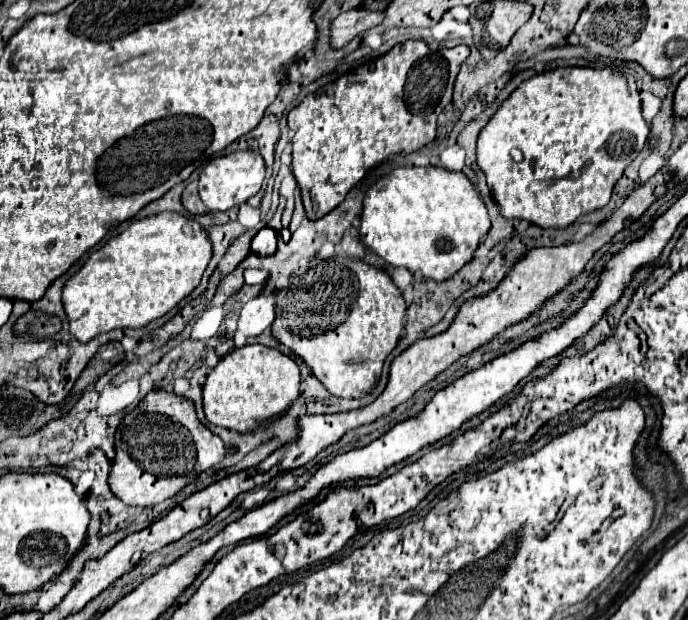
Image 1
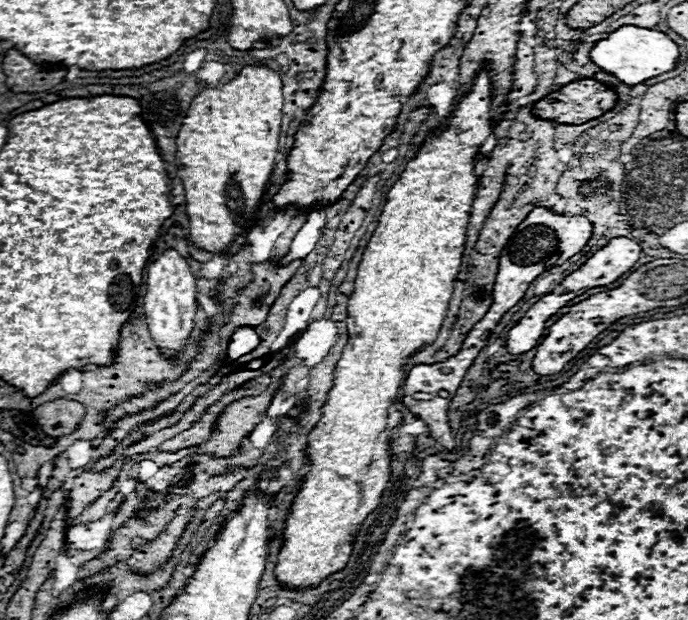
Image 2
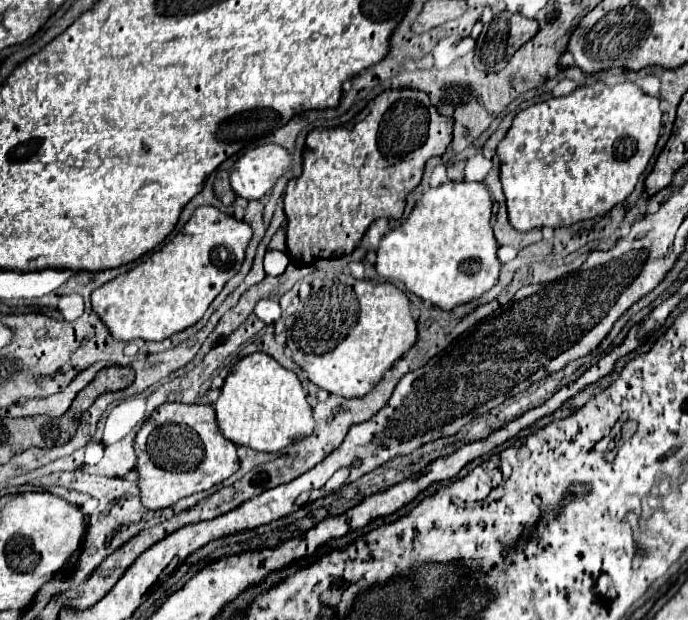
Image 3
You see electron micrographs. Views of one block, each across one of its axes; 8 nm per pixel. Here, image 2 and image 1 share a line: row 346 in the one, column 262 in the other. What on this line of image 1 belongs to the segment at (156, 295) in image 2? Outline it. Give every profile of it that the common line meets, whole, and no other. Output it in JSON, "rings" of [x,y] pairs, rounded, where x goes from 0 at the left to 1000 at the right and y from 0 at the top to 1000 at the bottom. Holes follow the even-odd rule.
{"rings":[[[366,242],[314,252],[291,277],[291,287],[288,287],[291,323],[308,342],[326,342],[326,339],[334,339],[340,332],[349,332],[378,306],[378,300],[384,294],[384,277],[387,277],[387,268],[381,261],[381,252],[369,248]]]}

